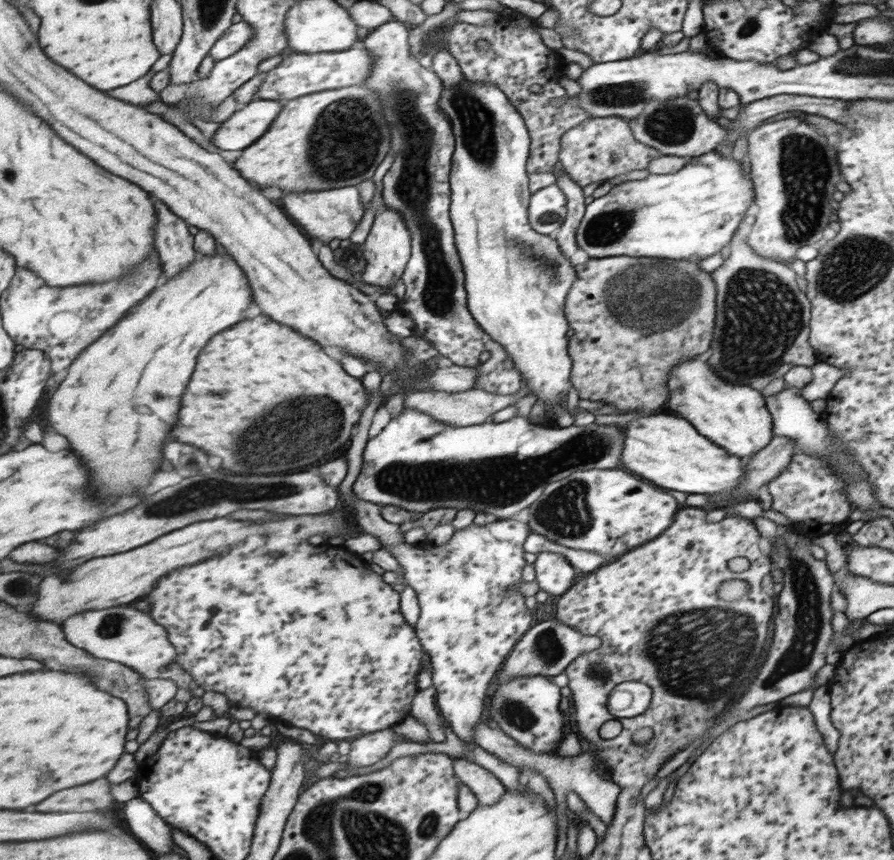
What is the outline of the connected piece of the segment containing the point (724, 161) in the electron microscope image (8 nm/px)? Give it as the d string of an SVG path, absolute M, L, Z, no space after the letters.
M711 150L701 156L688 157L686 165L677 172L648 174L641 180L625 181L612 185L610 190L586 206L583 222L577 230L577 244L589 258L628 257L703 259L719 253L745 214L745 206L754 200L753 180L746 168L746 161L737 162L731 156Z

